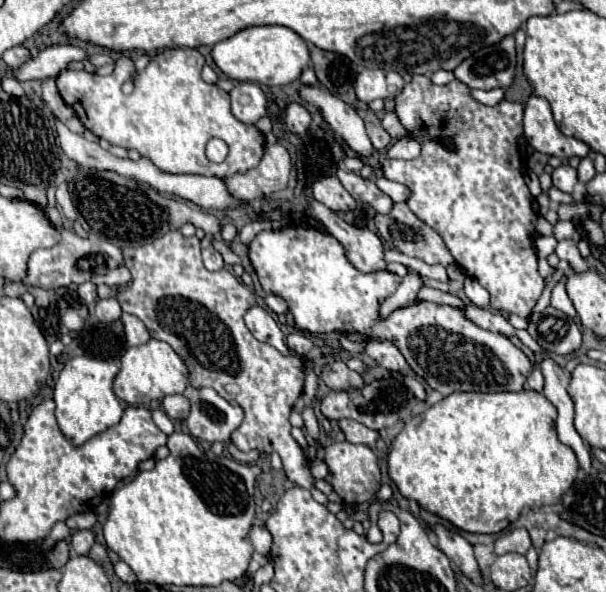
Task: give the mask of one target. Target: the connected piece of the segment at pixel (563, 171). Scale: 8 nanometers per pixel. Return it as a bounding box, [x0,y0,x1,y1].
[551,163,577,193]

